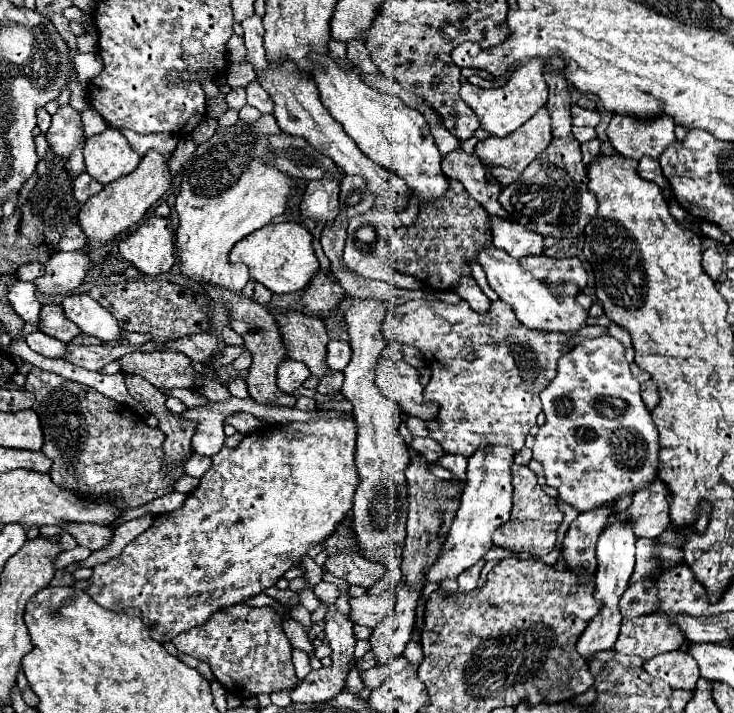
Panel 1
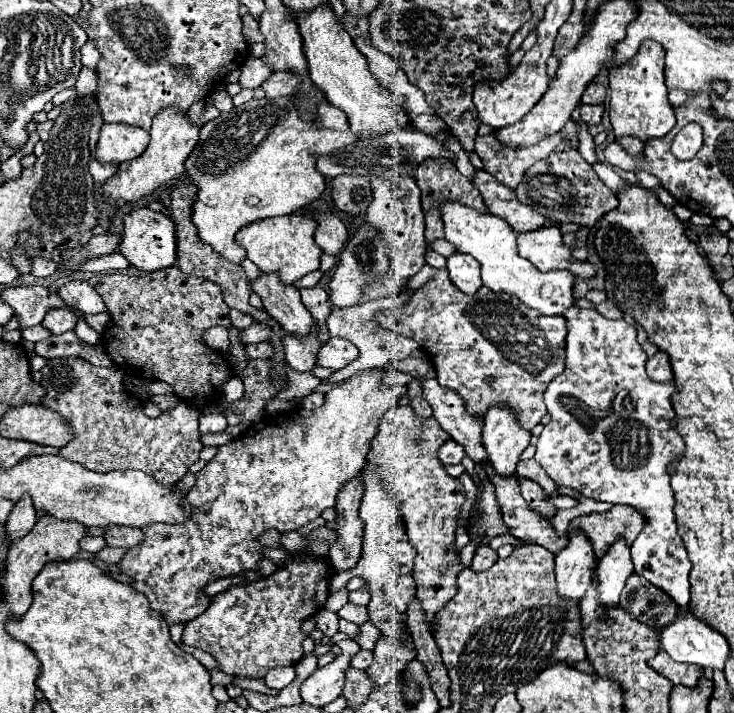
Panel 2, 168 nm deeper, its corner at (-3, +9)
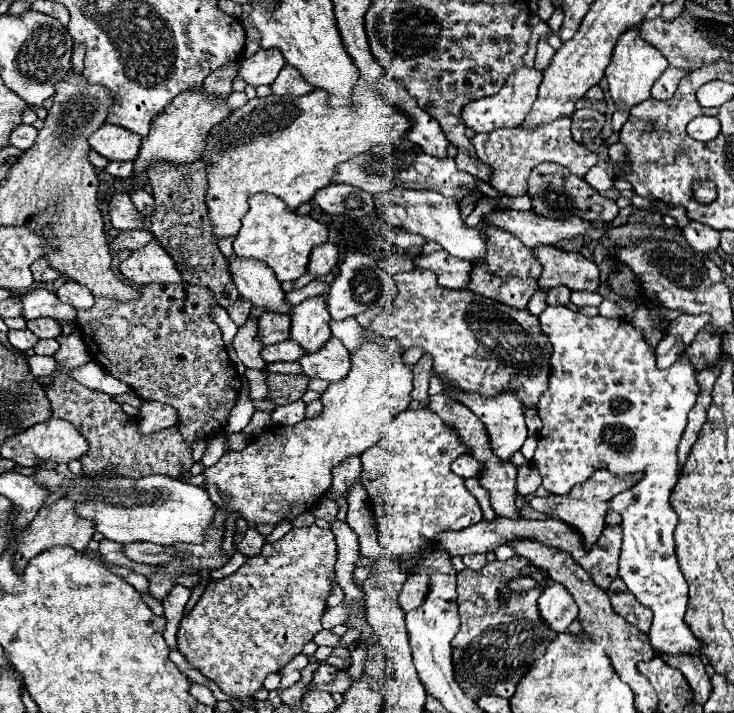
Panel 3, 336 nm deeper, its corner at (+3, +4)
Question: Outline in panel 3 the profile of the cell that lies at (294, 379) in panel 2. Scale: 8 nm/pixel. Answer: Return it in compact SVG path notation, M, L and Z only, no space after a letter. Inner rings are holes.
M268 363L268 369L282 375L302 375L302 365L298 363Z

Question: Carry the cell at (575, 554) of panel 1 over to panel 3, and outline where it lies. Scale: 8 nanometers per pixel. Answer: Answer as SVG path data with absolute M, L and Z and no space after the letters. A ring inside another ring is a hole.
M552 581L540 595L538 599L538 609L544 617L544 621L548 621L548 625L552 629L556 629L558 633L564 633L568 629L568 625L576 619L578 615L578 605L572 599L572 595L568 593L568 589L556 581Z

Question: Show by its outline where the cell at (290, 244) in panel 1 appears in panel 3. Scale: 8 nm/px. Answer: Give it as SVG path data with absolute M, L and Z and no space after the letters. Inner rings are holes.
M258 193L250 197L250 209L242 217L242 229L234 239L234 253L242 259L256 259L266 263L274 273L276 279L282 281L296 281L308 271L308 257L314 245L320 245L328 239L326 225L318 223L312 217L296 215L294 211L286 209L284 201L278 197Z

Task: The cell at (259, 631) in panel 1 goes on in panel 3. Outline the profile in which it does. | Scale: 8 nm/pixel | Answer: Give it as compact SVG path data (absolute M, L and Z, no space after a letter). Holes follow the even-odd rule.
M310 525L310 527L300 527L300 529L290 529L290 533L286 533L280 541L276 543L266 543L264 549L260 551L260 555L256 557L250 557L246 563L248 565L242 565L234 575L226 577L226 579L220 579L220 581L210 581L206 585L206 591L204 595L200 597L200 601L196 603L194 609L190 609L190 613L182 619L180 623L180 629L178 629L178 651L188 659L190 665L194 665L204 677L212 679L226 695L232 695L232 697L252 697L260 687L262 687L262 681L268 673L278 673L294 655L298 655L302 651L302 647L314 639L314 635L318 631L322 631L322 625L320 625L320 617L322 613L326 611L326 599L328 599L328 593L330 593L330 581L334 579L334 563L336 563L336 541L334 541L334 533L330 529L320 529L318 525Z

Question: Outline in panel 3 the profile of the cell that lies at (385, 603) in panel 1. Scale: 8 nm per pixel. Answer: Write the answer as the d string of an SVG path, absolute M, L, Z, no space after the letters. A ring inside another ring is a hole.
M408 575L404 587L400 589L398 601L404 613L416 609L420 605L420 601L424 599L424 593L428 589L428 577L416 577L416 575Z

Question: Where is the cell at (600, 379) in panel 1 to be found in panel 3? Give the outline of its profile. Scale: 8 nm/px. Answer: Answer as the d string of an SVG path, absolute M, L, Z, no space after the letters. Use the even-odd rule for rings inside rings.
M554 305L540 313L540 327L544 333L548 333L554 349L550 357L550 383L538 405L542 429L538 433L538 447L532 457L532 465L542 477L542 487L554 495L564 495L574 485L588 481L598 469L608 469L614 475L642 475L636 485L610 499L610 509L622 515L624 527L618 577L642 605L652 609L654 619L648 637L658 655L700 657L708 665L708 659L704 657L706 643L698 639L684 621L688 585L674 553L672 533L678 523L678 515L668 501L680 475L676 451L686 429L686 415L694 407L696 395L700 391L696 383L696 371L688 365L688 361L676 361L664 371L656 369L654 349L626 319L606 319L600 315L584 317L578 311Z

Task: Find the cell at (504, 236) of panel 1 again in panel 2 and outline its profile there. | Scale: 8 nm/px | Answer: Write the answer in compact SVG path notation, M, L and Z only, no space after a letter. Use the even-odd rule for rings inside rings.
M546 226L536 232L522 232L516 234L516 238L518 238L520 256L530 260L540 272L568 270L582 280L588 280L596 274L594 264L574 262L572 250L564 246L562 232L556 226Z

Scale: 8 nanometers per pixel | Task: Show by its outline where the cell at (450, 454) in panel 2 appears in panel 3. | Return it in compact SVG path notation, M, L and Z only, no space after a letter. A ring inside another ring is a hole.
M460 455L458 459L454 459L454 461L452 461L450 469L452 469L456 475L460 475L460 477L476 477L476 473L478 473L478 469L480 469L480 465L478 465L478 461L476 461L474 457Z

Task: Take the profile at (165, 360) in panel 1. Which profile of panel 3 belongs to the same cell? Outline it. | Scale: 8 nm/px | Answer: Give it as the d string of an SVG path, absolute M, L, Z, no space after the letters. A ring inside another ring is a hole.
M150 283L138 291L140 297L134 301L122 303L112 297L96 297L96 303L90 311L78 311L78 329L90 351L90 357L98 361L110 375L132 387L144 401L172 405L178 411L178 429L190 445L200 439L210 439L226 425L228 413L242 389L242 381L222 343L220 327L210 315L216 305L214 293L208 287L186 283Z

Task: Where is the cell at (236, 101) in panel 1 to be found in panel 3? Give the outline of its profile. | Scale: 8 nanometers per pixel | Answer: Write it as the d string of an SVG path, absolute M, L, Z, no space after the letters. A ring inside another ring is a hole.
M280 49L258 51L256 55L240 61L238 77L240 77L246 85L252 85L252 87L270 85L284 65L286 65L286 61L284 61Z

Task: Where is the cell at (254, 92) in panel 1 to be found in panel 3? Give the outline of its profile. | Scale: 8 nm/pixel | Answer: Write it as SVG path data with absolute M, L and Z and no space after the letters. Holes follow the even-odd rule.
M286 65L286 67L282 67L280 75L270 85L270 89L272 89L274 95L306 95L314 87L308 85L308 83L304 83L304 79L302 79L302 75L300 75L298 69Z

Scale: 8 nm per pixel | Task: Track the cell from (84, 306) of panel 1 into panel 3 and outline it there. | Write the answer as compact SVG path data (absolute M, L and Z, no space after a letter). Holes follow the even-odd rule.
M66 281L60 289L58 289L58 299L62 303L70 303L74 305L74 309L92 309L94 305L94 295L88 291L88 287L76 283L76 281Z

